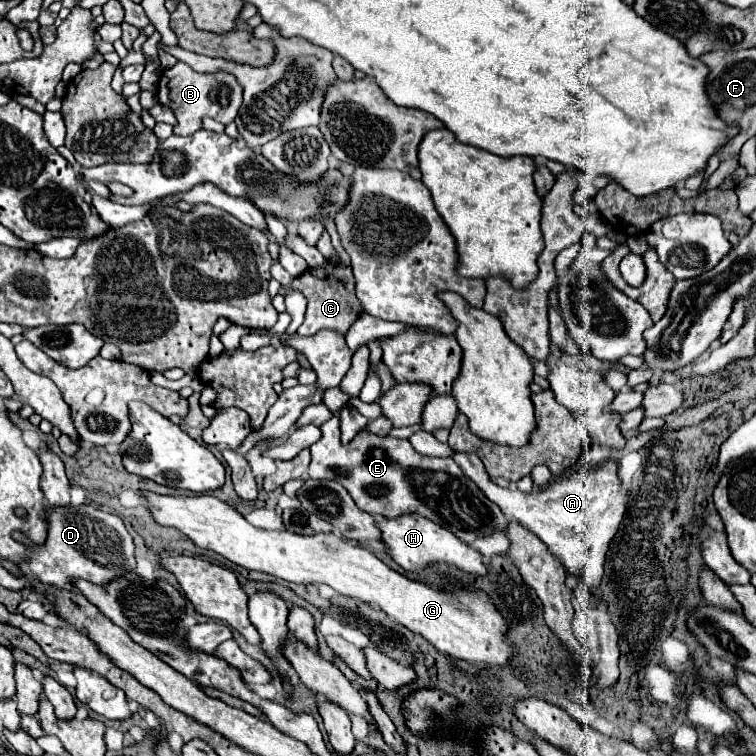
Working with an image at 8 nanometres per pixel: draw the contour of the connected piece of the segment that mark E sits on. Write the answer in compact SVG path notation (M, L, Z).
M335 415L321 425L323 437L311 445L311 465L307 477L333 479L341 483L359 509L371 515L419 513L455 533L461 541L473 543L477 537L505 531L507 519L483 491L459 469L451 457L427 457L417 453L409 441L379 437L363 427L347 445L341 443L341 419Z

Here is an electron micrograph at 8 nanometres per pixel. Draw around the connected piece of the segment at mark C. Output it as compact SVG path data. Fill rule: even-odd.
M335 255L329 259L329 265L325 269L309 269L303 275L299 275L291 287L303 291L303 295L309 301L307 307L307 321L299 327L299 335L313 335L319 329L337 329L341 333L347 333L351 323L363 313L361 303L355 297L355 281L349 267L343 267L339 257Z

